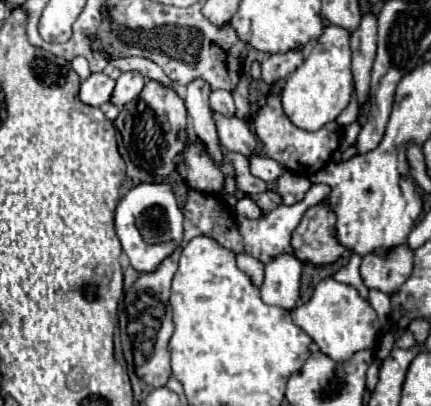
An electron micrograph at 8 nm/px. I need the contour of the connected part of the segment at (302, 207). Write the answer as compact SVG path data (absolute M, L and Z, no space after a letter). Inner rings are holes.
M312 185L310 191L306 193L306 197L304 197L302 201L294 203L294 205L280 205L280 207L276 207L274 211L266 213L262 219L256 219L256 221L240 217L240 219L238 219L238 229L240 229L242 241L244 241L246 253L252 255L254 259L262 261L262 263L270 263L272 259L276 259L276 257L280 257L280 255L284 255L284 253L294 253L294 247L292 247L292 243L290 243L290 237L292 237L294 229L296 229L298 223L302 221L304 213L306 213L310 207L318 205L328 193L330 193L330 187L326 187L326 185Z

